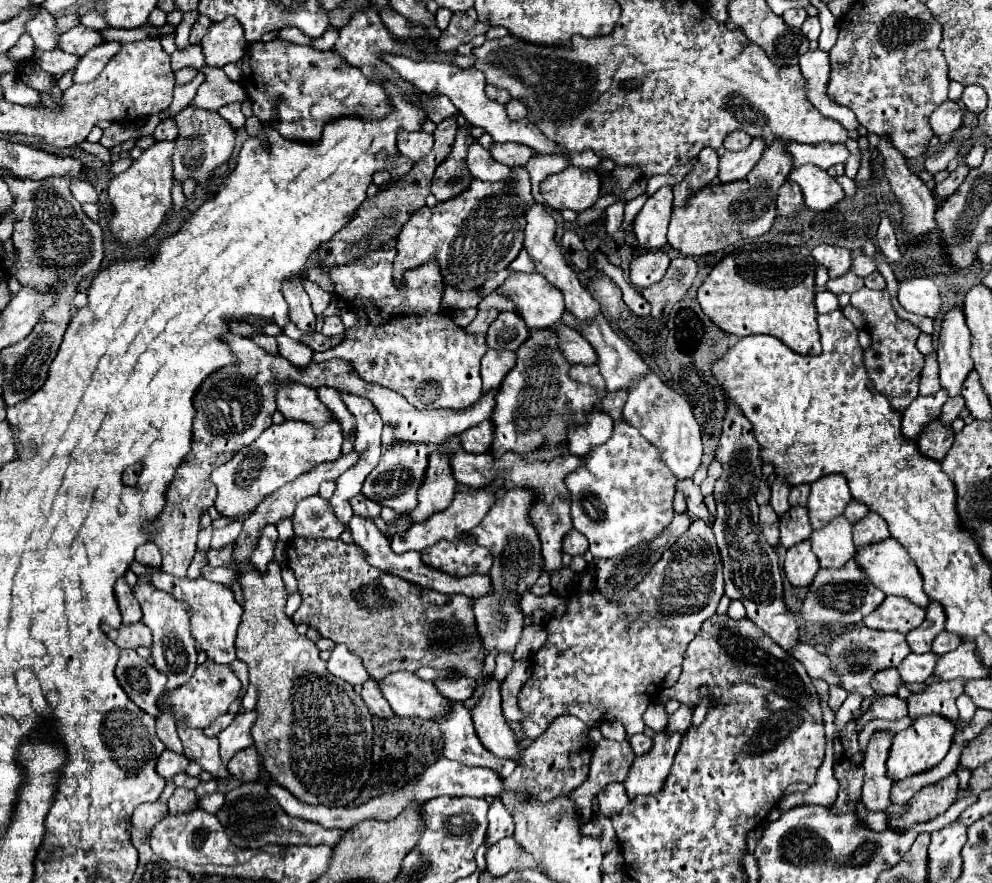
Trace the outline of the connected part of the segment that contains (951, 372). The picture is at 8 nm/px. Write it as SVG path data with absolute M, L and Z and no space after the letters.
M953 310L945 316L941 324L939 344L937 344L937 362L941 374L941 388L947 396L961 396L963 382L973 370L973 358L969 356L971 334L965 324L961 310Z

